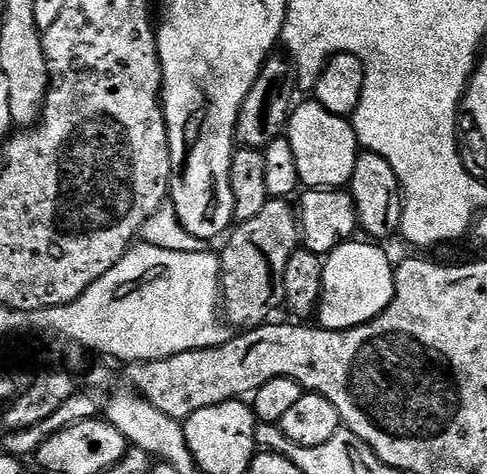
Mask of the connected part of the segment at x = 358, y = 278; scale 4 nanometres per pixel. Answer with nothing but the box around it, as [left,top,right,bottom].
[315,240,395,330]

